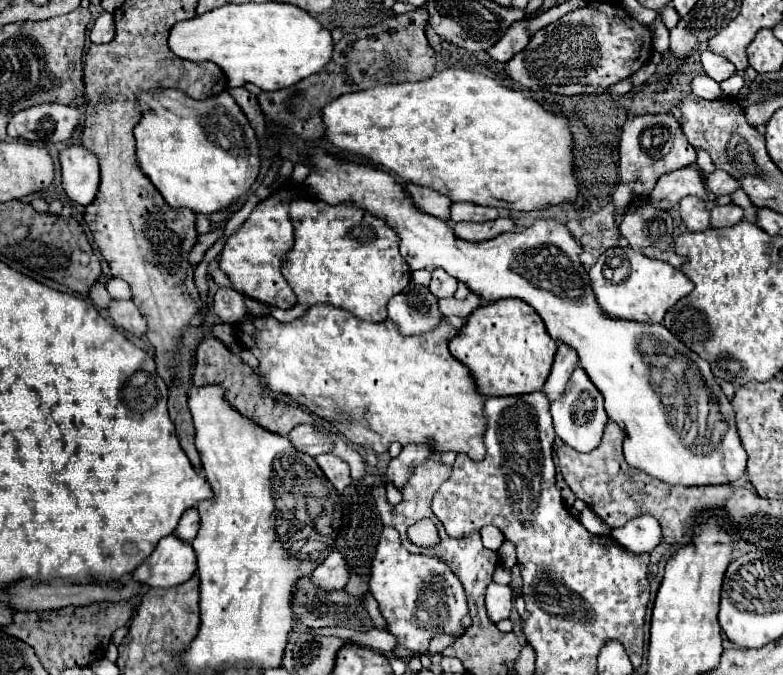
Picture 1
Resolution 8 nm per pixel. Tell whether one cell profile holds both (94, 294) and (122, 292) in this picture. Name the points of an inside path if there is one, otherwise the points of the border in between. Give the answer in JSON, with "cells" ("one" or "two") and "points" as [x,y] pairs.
{"cells":"two","points":[[104,280],[107,292],[109,292],[109,294],[114,299]]}

